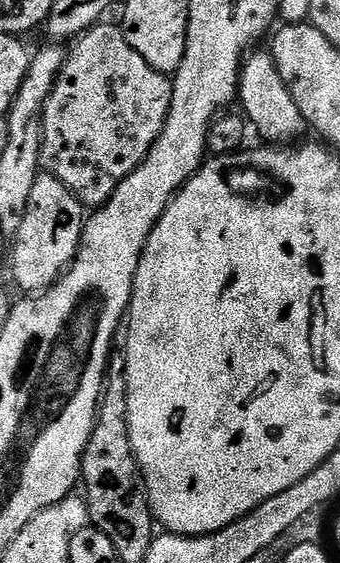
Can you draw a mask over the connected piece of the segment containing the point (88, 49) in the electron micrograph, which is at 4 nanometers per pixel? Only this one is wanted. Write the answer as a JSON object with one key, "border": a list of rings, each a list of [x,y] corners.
{"border":[[[99,24],[94,26],[71,45],[75,45],[74,47],[69,47],[62,70],[59,72],[58,78],[55,80],[55,86],[52,88],[51,94],[47,98],[46,106],[43,108],[41,120],[42,151],[39,153],[41,169],[45,173],[56,175],[78,197],[78,201],[82,203],[83,207],[86,208],[97,208],[106,203],[112,196],[112,192],[116,192],[118,185],[146,159],[146,153],[156,144],[156,140],[168,120],[168,112],[172,104],[172,92],[174,91],[173,81],[167,75],[156,72],[156,68],[152,68],[152,64],[148,64],[148,60],[144,60],[144,56],[140,56],[140,52],[136,52],[136,48],[132,48],[132,44],[128,44],[128,40],[124,40],[124,32],[121,25],[106,25]]]}

